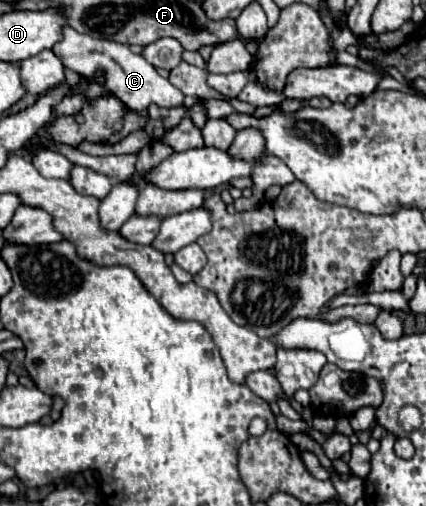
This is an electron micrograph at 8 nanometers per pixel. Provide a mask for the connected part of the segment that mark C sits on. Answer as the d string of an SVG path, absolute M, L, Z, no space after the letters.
M69 25L63 29L63 39L57 41L57 45L51 47L61 61L65 61L65 67L77 71L81 77L93 77L93 73L101 73L105 79L105 87L111 89L113 95L117 95L129 109L137 111L139 115L147 115L149 103L157 103L159 107L179 107L183 105L183 93L173 87L165 77L161 77L153 65L149 65L141 55L135 55L127 45L85 37L83 33L77 33Z

